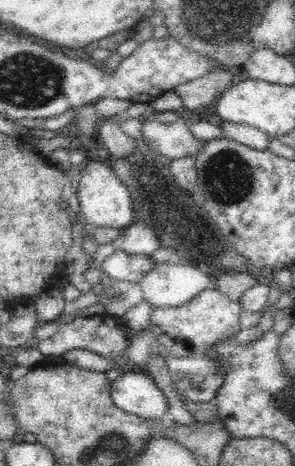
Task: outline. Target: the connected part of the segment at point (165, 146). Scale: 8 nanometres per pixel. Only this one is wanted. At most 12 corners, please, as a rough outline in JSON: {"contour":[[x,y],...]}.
{"contour":[[183,116],[176,123],[142,119],[141,136],[170,159],[195,157],[205,144],[191,135]]}

